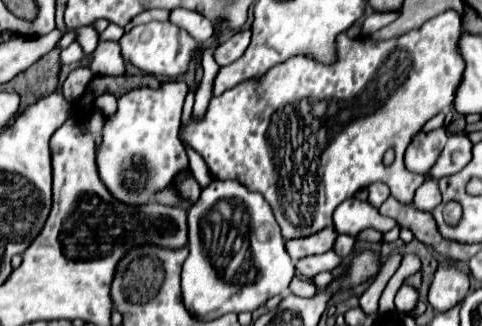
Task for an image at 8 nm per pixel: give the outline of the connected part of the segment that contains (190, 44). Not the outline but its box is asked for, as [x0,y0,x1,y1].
[119,22,197,78]

